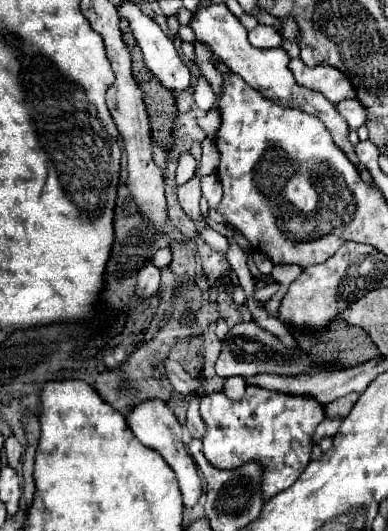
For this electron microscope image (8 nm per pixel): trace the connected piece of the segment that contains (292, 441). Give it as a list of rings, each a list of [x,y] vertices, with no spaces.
[[[248,385],[240,401],[230,401],[224,393],[202,397],[200,415],[208,425],[202,443],[210,465],[216,469],[236,469],[256,459],[264,469],[278,467],[278,473],[264,473],[262,477],[264,497],[270,499],[290,487],[310,463],[312,435],[324,419],[324,407],[312,395],[288,395]]]

